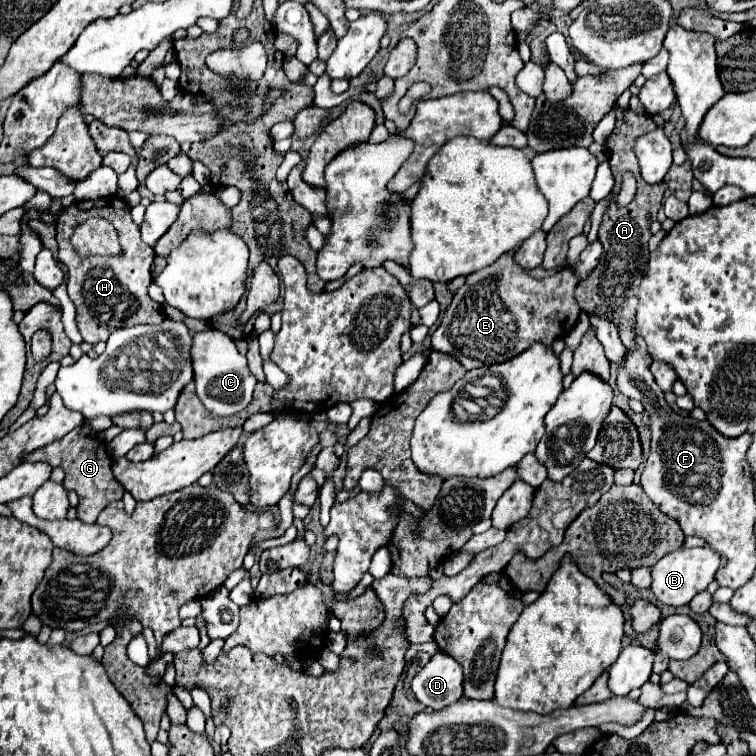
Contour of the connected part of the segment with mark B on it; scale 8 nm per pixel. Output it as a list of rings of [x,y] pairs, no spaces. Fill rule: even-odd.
[[[708,546],[678,548],[678,550],[666,554],[660,562],[656,562],[652,566],[652,586],[650,588],[662,604],[678,608],[678,606],[688,604],[698,592],[708,588],[708,584],[714,580],[718,566],[720,566],[720,556]]]

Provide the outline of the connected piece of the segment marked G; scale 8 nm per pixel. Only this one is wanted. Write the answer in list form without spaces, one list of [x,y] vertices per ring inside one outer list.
[[[80,426],[74,428],[72,432],[68,432],[62,440],[56,440],[52,444],[48,444],[46,448],[34,450],[24,460],[26,462],[44,460],[50,466],[62,466],[64,468],[64,472],[66,472],[64,486],[66,486],[66,490],[74,490],[78,494],[80,504],[76,508],[76,514],[78,514],[78,520],[82,520],[86,524],[96,522],[96,516],[102,512],[104,506],[108,506],[114,500],[122,500],[124,488],[112,476],[112,458],[108,454],[106,444],[104,442],[100,444],[100,440],[96,436],[92,436],[92,434],[84,436],[80,432]]]

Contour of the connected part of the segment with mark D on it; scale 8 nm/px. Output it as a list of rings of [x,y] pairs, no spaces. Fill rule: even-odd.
[[[436,652],[432,660],[414,676],[412,692],[418,702],[432,710],[444,710],[462,698],[462,668],[444,652]]]

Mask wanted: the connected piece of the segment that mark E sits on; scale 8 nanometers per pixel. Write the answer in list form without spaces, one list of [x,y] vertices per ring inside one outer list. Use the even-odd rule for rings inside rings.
[[[504,254],[492,266],[466,276],[464,286],[458,288],[458,292],[452,298],[452,304],[448,306],[448,312],[444,312],[440,326],[432,334],[432,348],[454,356],[466,370],[472,370],[472,368],[510,360],[520,352],[528,350],[536,342],[542,342],[544,346],[552,346],[556,338],[564,338],[564,334],[572,330],[572,326],[580,316],[580,308],[574,300],[576,284],[578,278],[572,276],[568,268],[548,278],[532,278],[514,262],[512,254]]]

